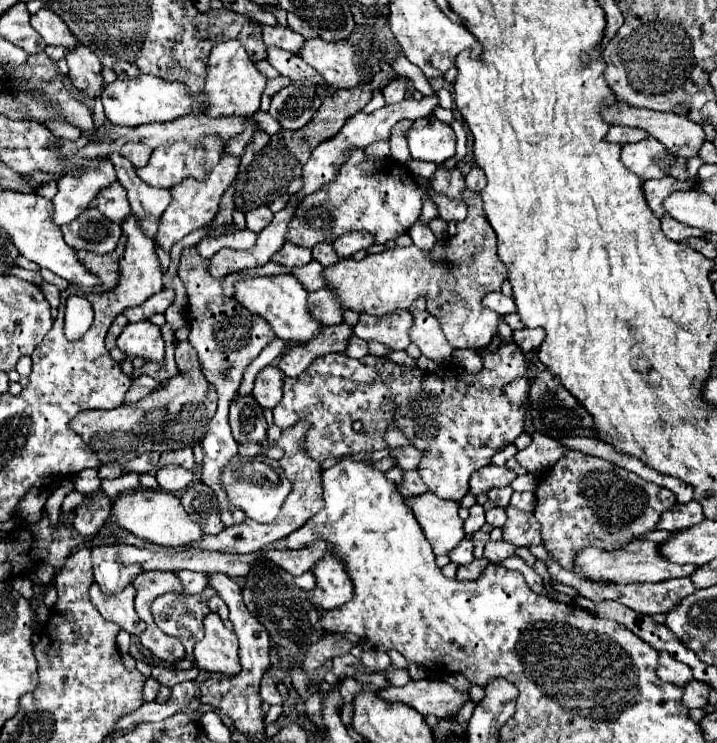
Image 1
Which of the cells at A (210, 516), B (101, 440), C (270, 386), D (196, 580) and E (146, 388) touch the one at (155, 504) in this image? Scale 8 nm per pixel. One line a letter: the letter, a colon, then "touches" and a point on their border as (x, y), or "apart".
A: touches (190, 516)
B: apart
C: apart
D: apart
E: apart

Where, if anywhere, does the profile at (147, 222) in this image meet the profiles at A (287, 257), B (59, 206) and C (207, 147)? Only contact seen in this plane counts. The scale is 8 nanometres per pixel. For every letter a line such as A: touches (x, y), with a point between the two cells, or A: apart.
A: apart
B: touches (113, 166)
C: touches (147, 182)

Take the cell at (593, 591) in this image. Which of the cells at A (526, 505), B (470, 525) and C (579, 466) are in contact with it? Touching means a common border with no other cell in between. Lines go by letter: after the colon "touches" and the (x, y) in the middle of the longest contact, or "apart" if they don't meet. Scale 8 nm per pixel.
A: apart
B: apart
C: touches (561, 566)

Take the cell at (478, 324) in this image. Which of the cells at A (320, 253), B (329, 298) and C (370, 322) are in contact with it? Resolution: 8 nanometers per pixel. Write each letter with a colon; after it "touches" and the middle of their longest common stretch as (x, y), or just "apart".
A: touches (333, 264)
B: touches (337, 296)
C: touches (384, 314)

